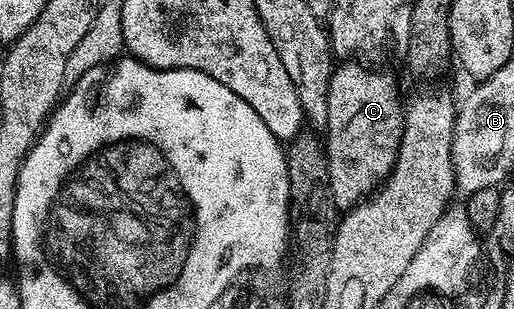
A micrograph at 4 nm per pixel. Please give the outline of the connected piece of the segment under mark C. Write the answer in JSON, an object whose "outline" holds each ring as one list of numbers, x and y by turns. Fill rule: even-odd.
{"outline":[[343,62,334,69,328,88,328,124,325,147,329,166,329,186,333,190,335,206,350,210,371,195,393,170,403,137,404,101,399,101,399,84,387,72,374,72,363,62]]}

